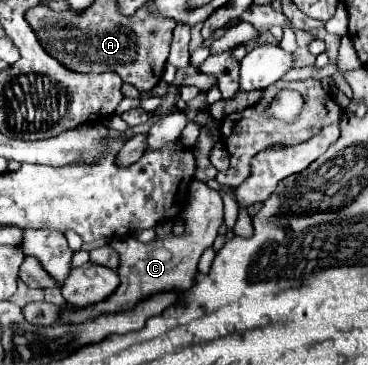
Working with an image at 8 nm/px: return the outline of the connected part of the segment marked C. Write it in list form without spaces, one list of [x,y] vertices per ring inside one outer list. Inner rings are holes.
[[[193,181],[189,189],[189,203],[183,211],[185,221],[185,233],[183,235],[161,235],[159,227],[155,227],[157,237],[151,243],[139,243],[133,235],[125,235],[119,239],[111,239],[111,247],[121,255],[119,261],[119,281],[121,285],[109,299],[83,307],[83,309],[67,309],[67,305],[61,307],[61,315],[57,323],[83,323],[85,319],[93,319],[93,315],[103,315],[109,311],[125,311],[125,307],[133,307],[137,299],[143,299],[145,295],[153,295],[153,291],[173,291],[173,287],[187,289],[193,285],[193,277],[197,273],[197,263],[201,253],[213,245],[219,225],[223,221],[223,197],[221,191],[211,189],[203,181]]]

